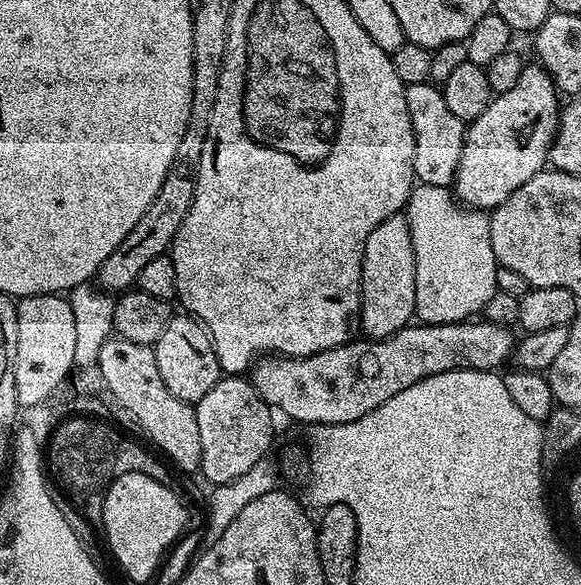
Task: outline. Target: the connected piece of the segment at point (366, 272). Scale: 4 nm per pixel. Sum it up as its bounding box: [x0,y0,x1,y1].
[359,212,415,339]

